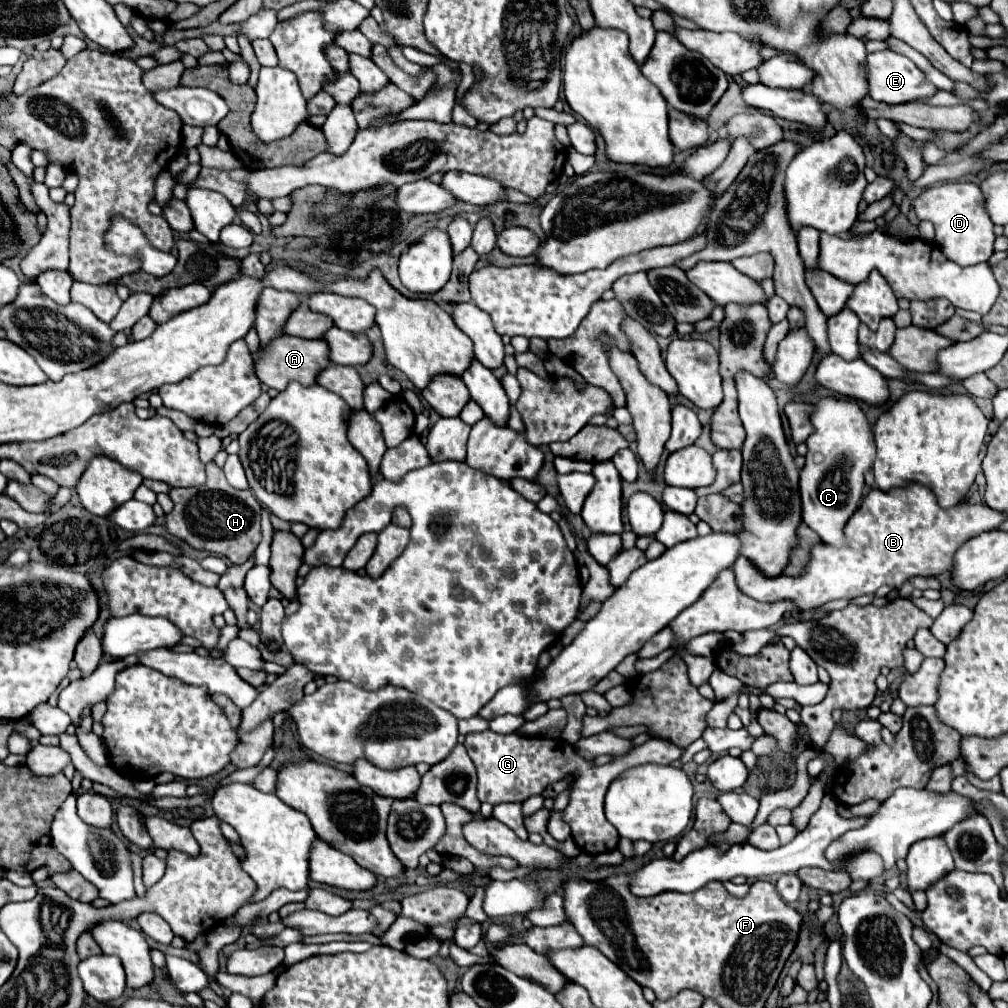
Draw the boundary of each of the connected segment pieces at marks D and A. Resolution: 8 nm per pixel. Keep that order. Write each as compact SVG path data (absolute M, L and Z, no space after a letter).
M946 183L926 189L916 201L914 211L920 221L932 221L936 229L936 245L942 253L958 265L986 263L994 253L994 223L990 221L984 205L982 191L974 183Z
M278 337L272 339L266 347L260 347L258 353L254 355L254 373L256 377L268 385L274 387L276 391L284 391L290 381L298 381L300 385L308 387L316 383L316 375L328 367L328 345L322 339L300 339L300 337Z

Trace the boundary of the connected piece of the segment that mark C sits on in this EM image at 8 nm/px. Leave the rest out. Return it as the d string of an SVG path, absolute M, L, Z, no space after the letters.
M826 397L814 405L812 425L816 431L806 441L806 465L800 477L802 519L824 543L846 547L848 539L844 535L844 525L862 501L864 473L872 467L876 455L872 427L856 401L836 397Z

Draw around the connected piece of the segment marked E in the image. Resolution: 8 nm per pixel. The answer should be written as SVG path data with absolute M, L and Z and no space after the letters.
M882 51L882 53L868 55L868 81L870 81L870 97L874 101L882 101L888 105L930 99L938 91L938 87L932 85L924 77L924 73L916 67L916 63L912 63L908 57L894 53L894 51Z

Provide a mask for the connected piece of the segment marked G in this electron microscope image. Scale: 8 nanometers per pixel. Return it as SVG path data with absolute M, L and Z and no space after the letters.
M490 729L482 731L482 733L468 733L464 747L478 771L478 799L482 803L484 801L492 803L492 805L524 803L528 797L542 793L548 785L568 779L570 787L572 787L572 797L570 797L568 807L562 817L572 829L574 843L582 851L588 851L588 855L612 851L618 847L618 841L620 841L618 831L604 817L604 795L606 795L612 779L622 775L626 769L642 765L642 763L670 765L670 763L678 761L682 755L682 749L676 747L674 743L652 737L644 745L634 747L626 757L620 757L620 761L612 761L608 765L594 765L588 759L578 757L574 745L570 745L564 739L524 737L518 733L498 735Z

